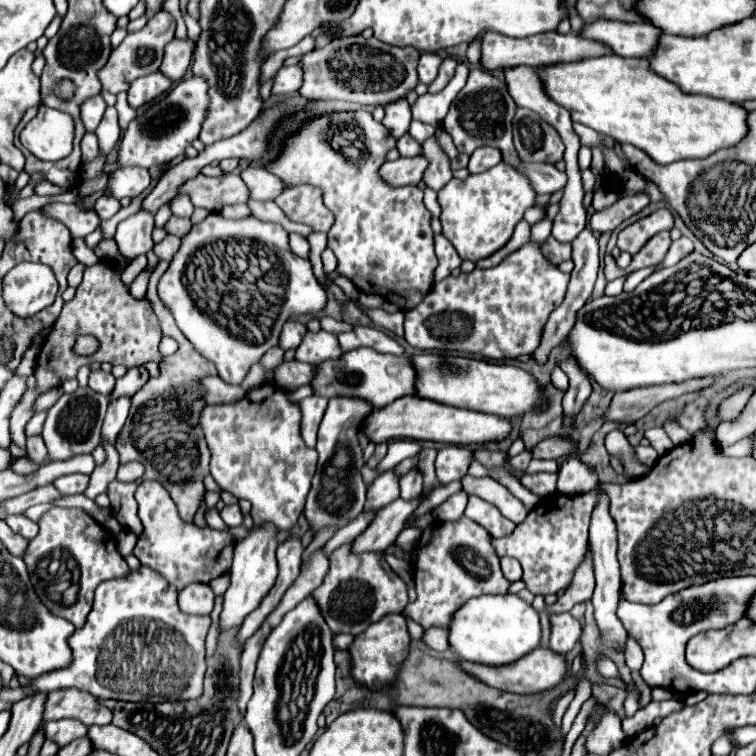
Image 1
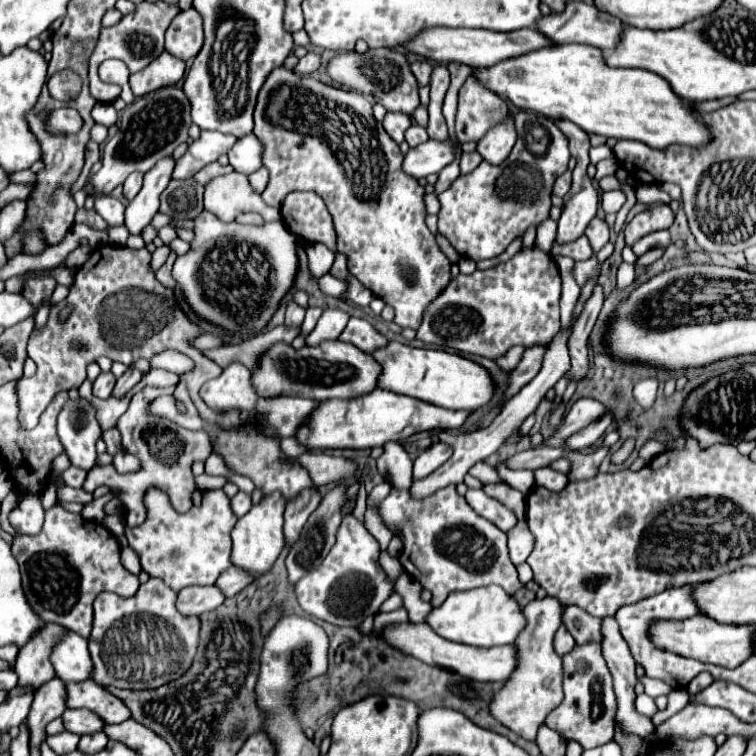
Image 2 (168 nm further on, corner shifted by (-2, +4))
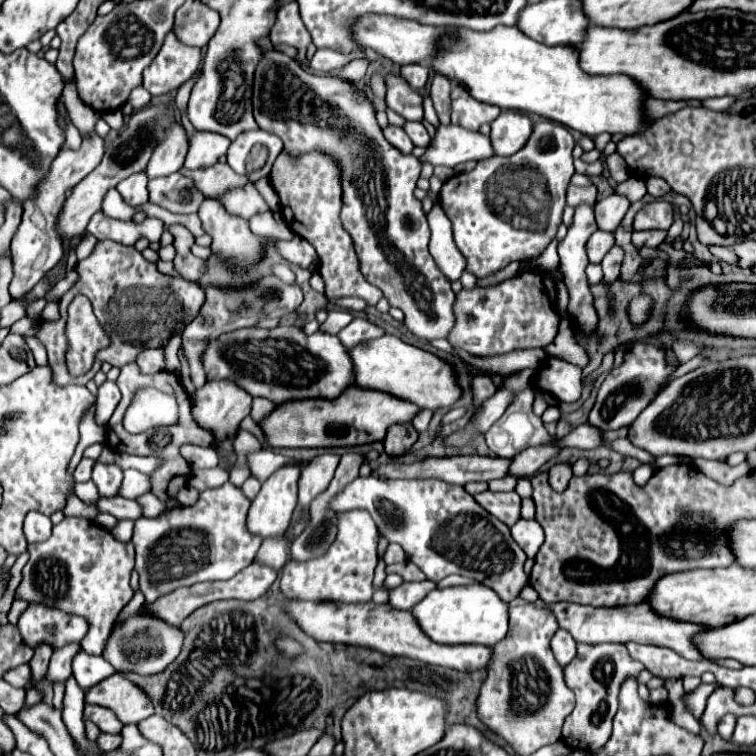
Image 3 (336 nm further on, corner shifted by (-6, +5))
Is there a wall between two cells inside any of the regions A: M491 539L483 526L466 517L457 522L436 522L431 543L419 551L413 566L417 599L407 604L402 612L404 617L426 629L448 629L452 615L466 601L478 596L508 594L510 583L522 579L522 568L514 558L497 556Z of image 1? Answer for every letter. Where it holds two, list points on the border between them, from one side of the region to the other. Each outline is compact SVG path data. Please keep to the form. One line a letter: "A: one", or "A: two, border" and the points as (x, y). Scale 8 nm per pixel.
A: two, border (500, 557), (499, 567), (501, 573), (510, 582)

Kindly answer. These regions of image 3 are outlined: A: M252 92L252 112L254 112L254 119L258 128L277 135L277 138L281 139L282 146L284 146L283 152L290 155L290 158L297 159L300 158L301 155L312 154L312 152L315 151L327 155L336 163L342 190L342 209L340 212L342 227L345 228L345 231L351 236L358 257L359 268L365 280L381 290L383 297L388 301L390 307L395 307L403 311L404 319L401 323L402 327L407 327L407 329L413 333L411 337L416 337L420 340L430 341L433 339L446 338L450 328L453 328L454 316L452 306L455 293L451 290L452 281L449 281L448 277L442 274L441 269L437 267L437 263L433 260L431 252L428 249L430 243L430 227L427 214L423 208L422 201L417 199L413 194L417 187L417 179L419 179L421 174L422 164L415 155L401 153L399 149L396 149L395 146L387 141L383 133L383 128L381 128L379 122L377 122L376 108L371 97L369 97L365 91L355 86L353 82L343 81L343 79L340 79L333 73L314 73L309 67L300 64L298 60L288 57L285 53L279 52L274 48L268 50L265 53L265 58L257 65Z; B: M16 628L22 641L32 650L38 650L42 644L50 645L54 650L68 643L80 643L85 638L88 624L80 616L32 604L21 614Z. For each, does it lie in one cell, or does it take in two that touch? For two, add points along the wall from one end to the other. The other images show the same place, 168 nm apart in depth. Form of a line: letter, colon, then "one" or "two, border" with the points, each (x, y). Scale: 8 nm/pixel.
A: one
B: one

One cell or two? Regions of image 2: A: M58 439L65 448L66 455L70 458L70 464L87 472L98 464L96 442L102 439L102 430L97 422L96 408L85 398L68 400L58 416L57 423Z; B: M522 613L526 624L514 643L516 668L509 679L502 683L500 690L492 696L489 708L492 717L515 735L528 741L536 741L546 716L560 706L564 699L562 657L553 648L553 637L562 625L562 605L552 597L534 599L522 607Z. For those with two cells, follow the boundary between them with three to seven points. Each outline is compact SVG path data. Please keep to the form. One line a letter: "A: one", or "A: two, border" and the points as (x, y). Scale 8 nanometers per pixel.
A: one
B: one

